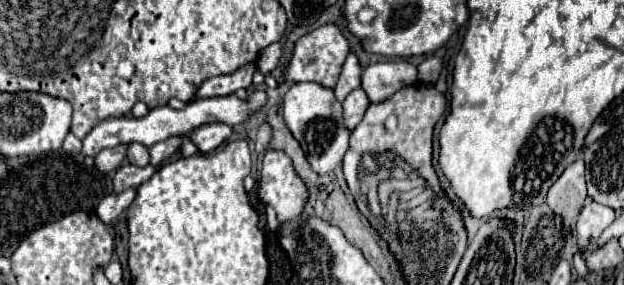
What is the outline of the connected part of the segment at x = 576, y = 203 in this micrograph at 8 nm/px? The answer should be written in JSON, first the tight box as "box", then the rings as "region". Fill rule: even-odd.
{"box":[546,158,586,218],"region":[[[578,158],[562,172],[558,182],[550,188],[546,202],[554,210],[554,214],[560,214],[562,218],[576,218],[584,206],[584,200],[586,200],[584,160]]]}

